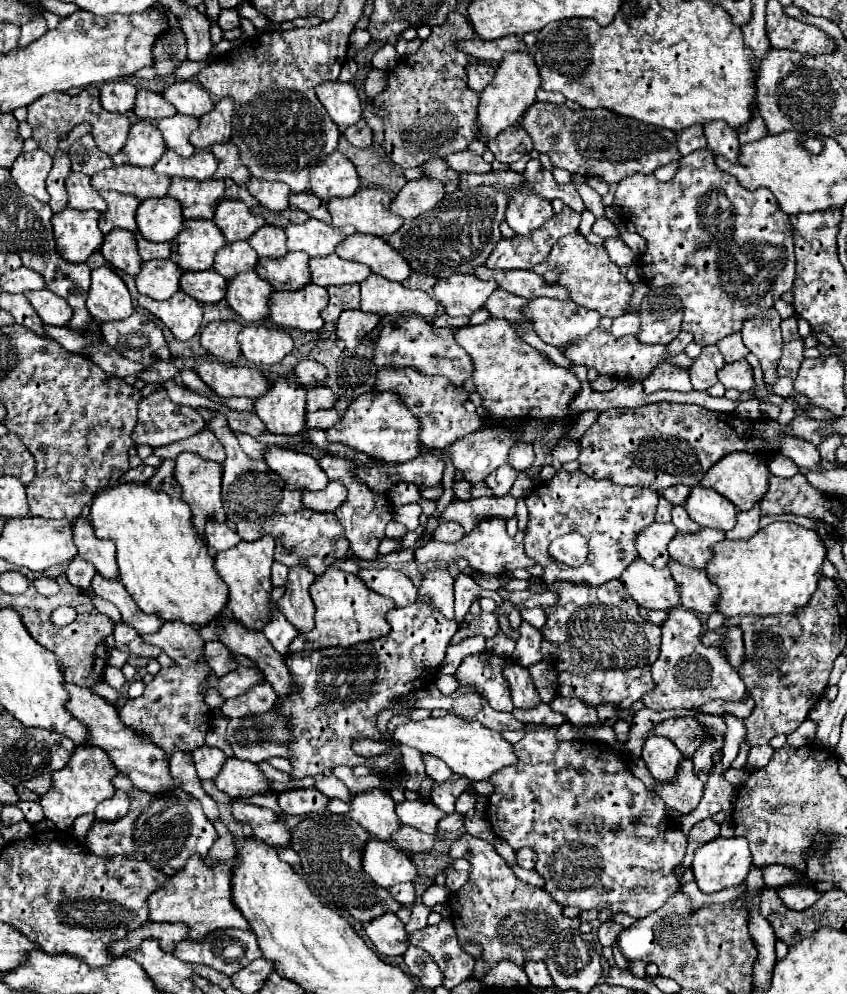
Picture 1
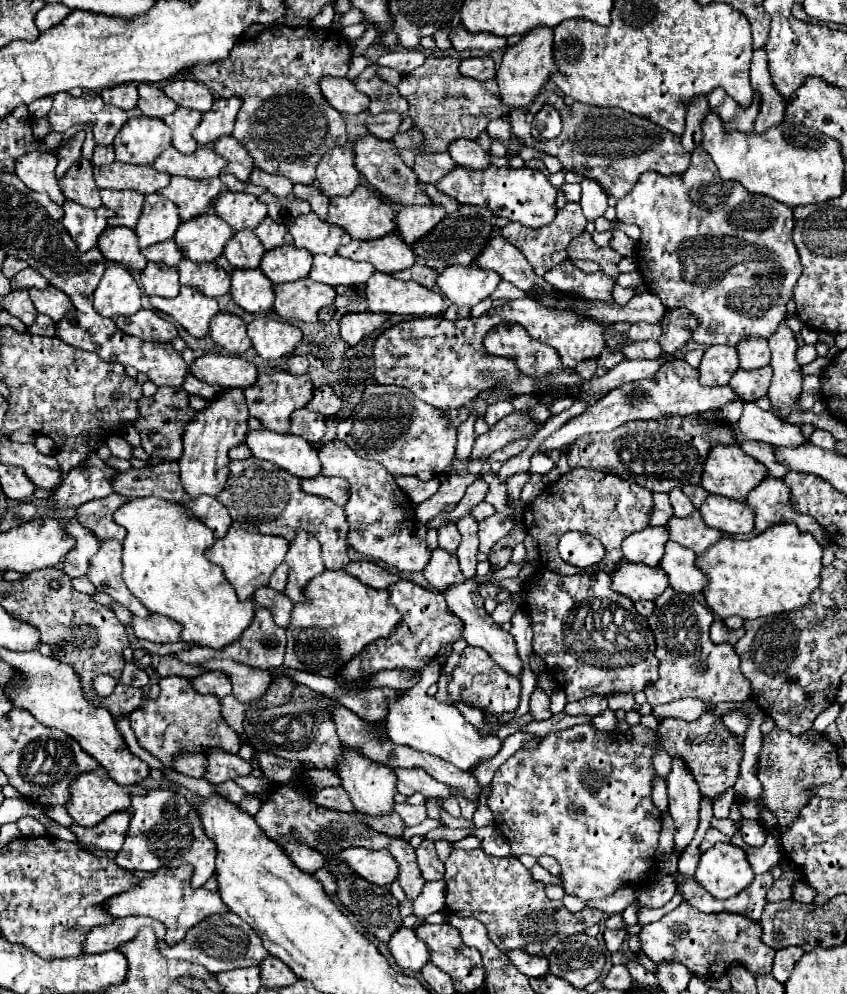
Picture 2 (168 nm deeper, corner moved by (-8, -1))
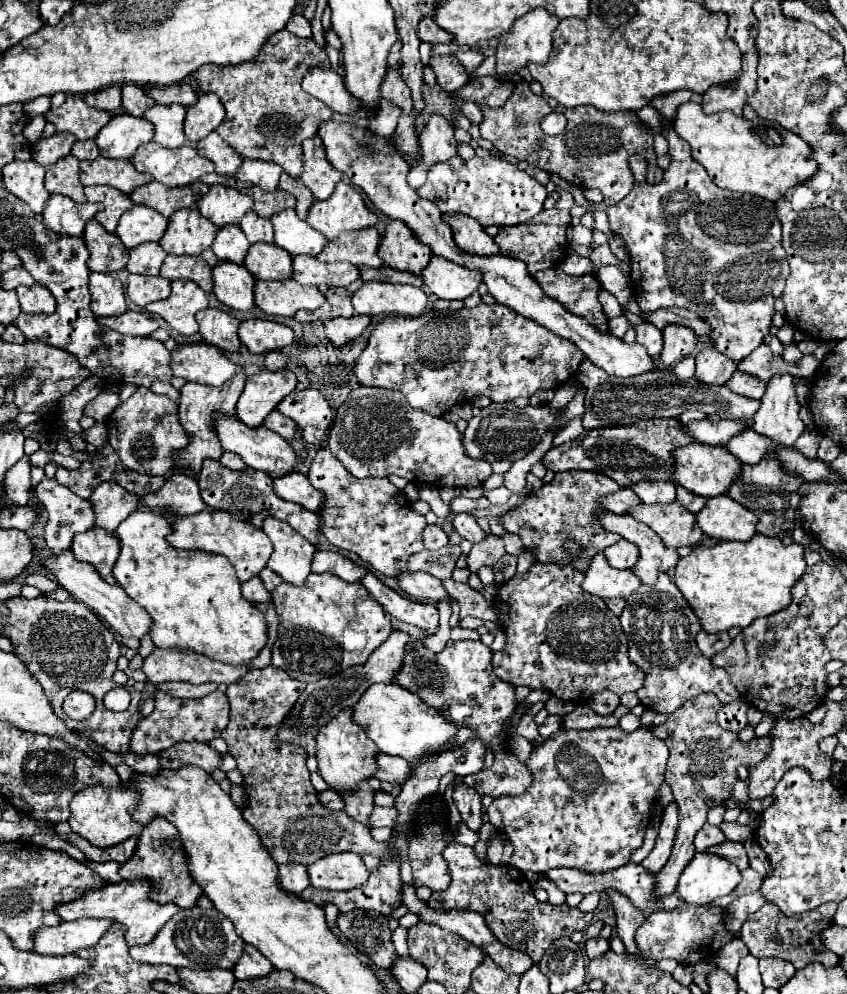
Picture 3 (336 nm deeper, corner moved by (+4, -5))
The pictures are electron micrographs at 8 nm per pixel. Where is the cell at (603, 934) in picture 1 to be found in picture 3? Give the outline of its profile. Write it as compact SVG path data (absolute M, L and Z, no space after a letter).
M592 938L592 940L586 940L586 942L584 942L584 950L586 950L586 956L588 956L590 960L602 956L608 948L610 948L610 946L608 946L608 940L604 940L604 938Z

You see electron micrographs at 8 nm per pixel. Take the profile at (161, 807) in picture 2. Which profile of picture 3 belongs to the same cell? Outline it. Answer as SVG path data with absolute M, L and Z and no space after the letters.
M154 818L140 834L140 842L138 842L138 850L134 852L134 856L120 866L120 876L124 880L148 880L150 882L150 892L152 898L162 902L162 904L176 904L178 908L194 908L198 898L202 896L202 888L196 886L196 882L192 880L192 876L188 874L188 866L186 866L186 856L180 848L178 842L178 832L176 828L166 822L164 818Z

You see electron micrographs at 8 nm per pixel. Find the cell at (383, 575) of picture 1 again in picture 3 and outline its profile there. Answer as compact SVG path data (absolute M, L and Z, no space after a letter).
M316 550L314 560L312 560L312 572L322 574L330 572L346 582L360 582L360 578L368 572L366 568L354 564L352 560L344 558L340 552L334 550Z

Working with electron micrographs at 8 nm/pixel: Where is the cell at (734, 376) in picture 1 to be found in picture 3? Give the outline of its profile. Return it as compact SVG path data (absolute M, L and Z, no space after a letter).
M734 372L732 378L726 382L726 386L736 392L736 394L742 394L742 396L748 396L748 398L756 398L760 400L766 392L766 384L760 382L758 378L750 376L750 374L744 374L744 372Z

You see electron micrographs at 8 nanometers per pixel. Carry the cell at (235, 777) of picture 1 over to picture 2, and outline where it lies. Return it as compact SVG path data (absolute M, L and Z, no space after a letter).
M212 750L206 754L208 756L208 772L206 772L206 780L210 784L222 784L228 780L236 780L240 776L250 776L252 774L252 766L250 762L242 760L238 754L228 754L222 750Z

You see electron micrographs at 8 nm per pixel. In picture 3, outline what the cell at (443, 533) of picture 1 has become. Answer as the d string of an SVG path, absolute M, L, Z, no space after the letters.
M436 524L426 526L424 532L422 532L422 538L424 538L424 546L428 550L438 550L438 548L442 548L448 542L446 532L440 526L436 526Z

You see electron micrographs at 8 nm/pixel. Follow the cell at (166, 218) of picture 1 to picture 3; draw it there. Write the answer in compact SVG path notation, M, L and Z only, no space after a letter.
M144 204L130 208L118 222L116 234L126 248L136 248L144 242L158 242L164 236L168 220Z

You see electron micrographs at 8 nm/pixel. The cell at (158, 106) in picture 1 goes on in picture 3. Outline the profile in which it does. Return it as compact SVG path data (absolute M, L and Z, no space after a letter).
M124 84L122 86L122 106L128 114L132 116L144 116L144 112L154 104L150 96L140 86L134 84Z

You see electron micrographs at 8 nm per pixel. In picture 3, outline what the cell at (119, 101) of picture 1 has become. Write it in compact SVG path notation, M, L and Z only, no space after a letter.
M110 86L110 88L104 88L100 92L90 92L86 94L86 104L94 106L94 108L102 108L102 110L118 110L120 108L120 86Z

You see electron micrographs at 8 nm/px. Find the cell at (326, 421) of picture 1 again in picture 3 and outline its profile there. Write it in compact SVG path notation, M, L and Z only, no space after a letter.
M270 412L270 414L268 414L268 420L264 420L264 426L266 426L268 430L280 434L284 440L292 440L292 438L296 436L296 432L298 432L294 420L286 418L286 416L280 414L280 412Z

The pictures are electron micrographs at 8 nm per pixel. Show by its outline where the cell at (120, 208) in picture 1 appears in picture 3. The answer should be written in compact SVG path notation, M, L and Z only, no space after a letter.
M88 186L84 188L86 200L94 204L102 204L102 210L94 216L108 232L116 232L116 224L120 216L134 206L132 198L112 186Z

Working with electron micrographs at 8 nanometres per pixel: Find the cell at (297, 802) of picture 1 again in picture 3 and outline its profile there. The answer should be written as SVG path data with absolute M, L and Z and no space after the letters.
M332 788L320 792L320 802L330 810L344 810L344 800L336 792L332 792Z

